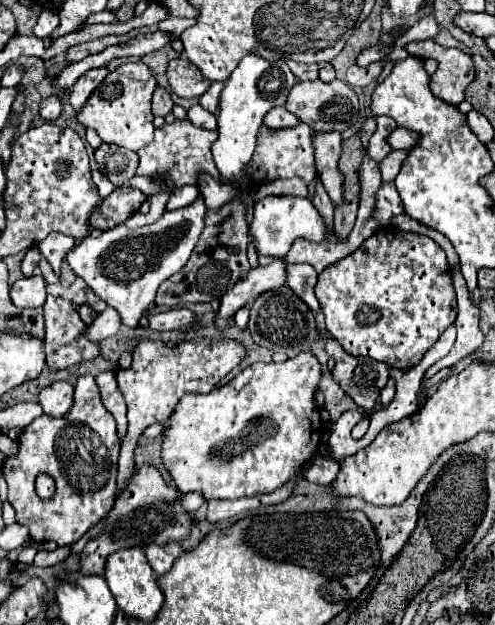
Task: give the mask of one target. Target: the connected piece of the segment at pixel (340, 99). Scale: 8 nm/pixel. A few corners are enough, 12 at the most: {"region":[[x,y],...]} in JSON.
{"region":[[301,81],[285,107],[317,133],[347,131],[359,97],[343,81]]}

